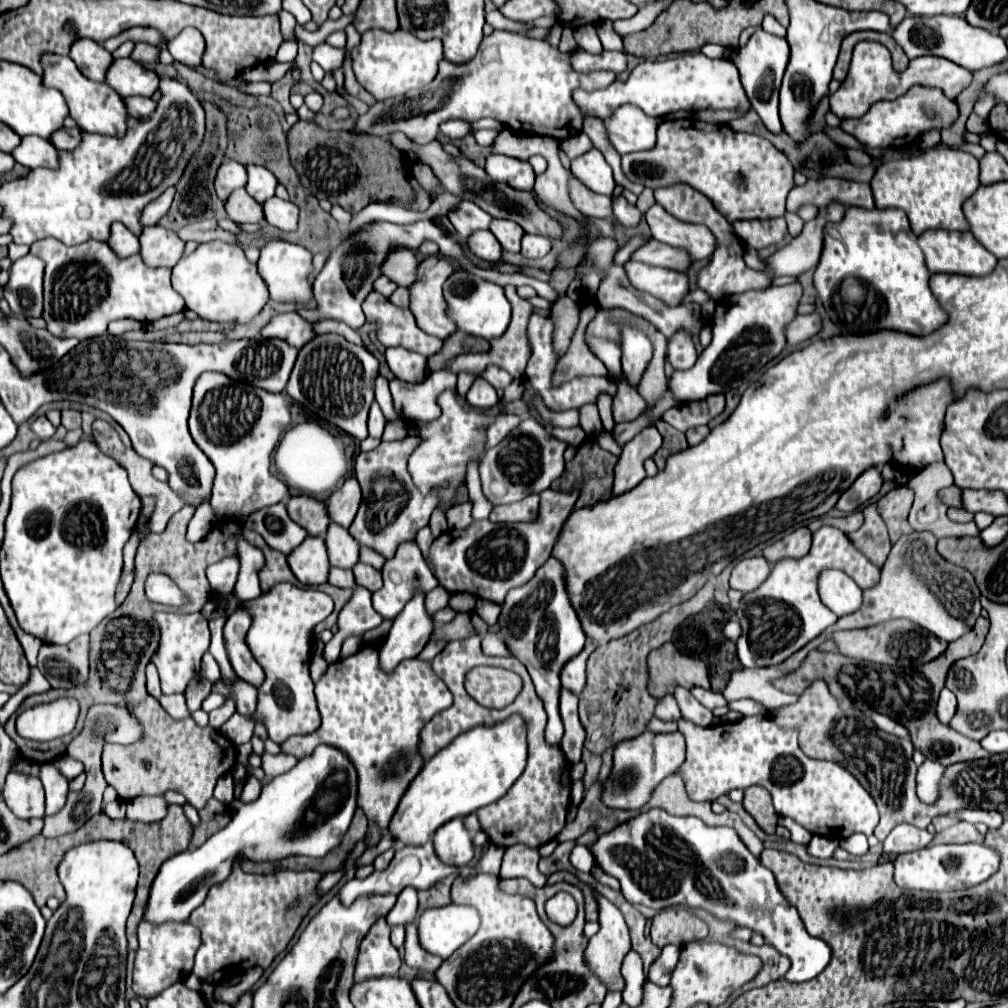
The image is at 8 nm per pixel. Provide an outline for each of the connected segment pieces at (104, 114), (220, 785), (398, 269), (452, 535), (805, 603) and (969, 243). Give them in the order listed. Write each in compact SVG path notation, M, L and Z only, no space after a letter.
M46 52L46 56L42 56L42 68L44 68L42 86L56 88L62 92L68 106L68 114L78 124L80 130L94 134L110 134L110 136L124 134L128 112L124 108L122 98L114 92L114 88L110 88L106 82L94 82L86 78L76 68L70 56L54 56L52 52Z
M231 773L222 776L214 789L213 796L223 804L230 804L234 799L234 781Z
M398 248L398 252L390 250L390 256L386 256L386 264L382 264L382 274L388 276L398 286L412 284L416 278L418 260L408 248Z
M548 488L540 494L540 510L532 522L502 524L480 520L464 530L442 532L428 550L428 560L434 568L438 584L446 592L468 592L482 600L502 604L508 590L526 584L534 572L550 558L552 546L560 534L562 524L574 510L578 490L560 492Z
M822 526L814 532L812 548L802 560L778 560L766 582L742 596L736 610L742 626L736 652L742 666L776 666L836 622L838 616L834 616L818 596L818 574L824 568L842 568L862 588L878 584L880 578L880 568L860 554L844 532L834 526Z
M922 232L918 236L918 244L926 256L926 268L930 274L946 272L946 274L968 274L968 276L986 276L994 270L998 258L990 254L972 232Z

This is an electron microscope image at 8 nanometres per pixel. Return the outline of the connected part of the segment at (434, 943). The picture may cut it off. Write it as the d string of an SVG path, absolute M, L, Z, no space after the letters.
M458 904L430 908L418 918L418 940L426 952L446 960L476 934L478 926L480 916L474 908Z

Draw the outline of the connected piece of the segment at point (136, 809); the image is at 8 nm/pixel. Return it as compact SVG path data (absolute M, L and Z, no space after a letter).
M140 796L134 800L128 800L128 812L126 816L130 820L142 820L142 822L154 822L166 816L168 802L162 796Z

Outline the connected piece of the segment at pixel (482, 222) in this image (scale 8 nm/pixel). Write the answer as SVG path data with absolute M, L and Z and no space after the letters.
M460 200L460 202L448 212L448 220L450 220L452 226L456 228L460 244L466 244L466 238L468 238L474 230L486 230L492 218L490 218L490 214L486 214L482 208L478 208L476 204L470 204L470 200Z

